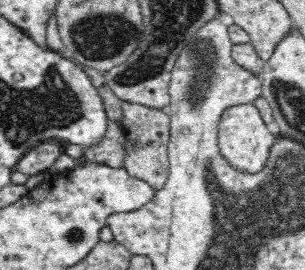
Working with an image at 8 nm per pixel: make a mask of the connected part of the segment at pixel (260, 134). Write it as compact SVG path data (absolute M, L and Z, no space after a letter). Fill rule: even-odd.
M243 103L228 108L219 122L219 151L225 161L242 174L258 174L266 168L268 156L277 136L272 135L253 103Z

